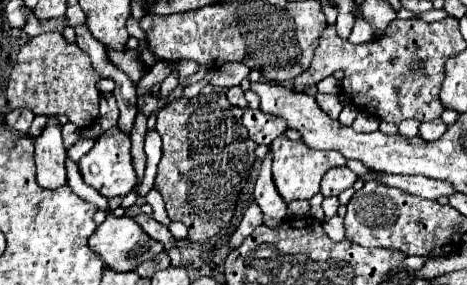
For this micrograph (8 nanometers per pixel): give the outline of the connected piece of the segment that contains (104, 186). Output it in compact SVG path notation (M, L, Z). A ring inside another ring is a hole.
M120 128L106 130L92 146L88 154L84 154L78 162L80 174L84 182L92 188L96 188L102 196L114 198L114 196L126 196L136 186L136 172L132 166L132 154L130 154L130 138Z

